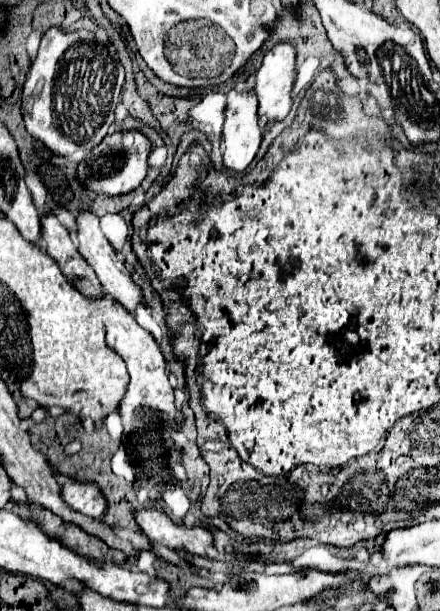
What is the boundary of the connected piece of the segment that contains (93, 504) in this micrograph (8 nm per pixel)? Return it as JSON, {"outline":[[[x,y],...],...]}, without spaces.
{"outline":[[[68,482],[62,486],[62,500],[76,512],[100,518],[106,510],[106,498],[96,482]]]}

